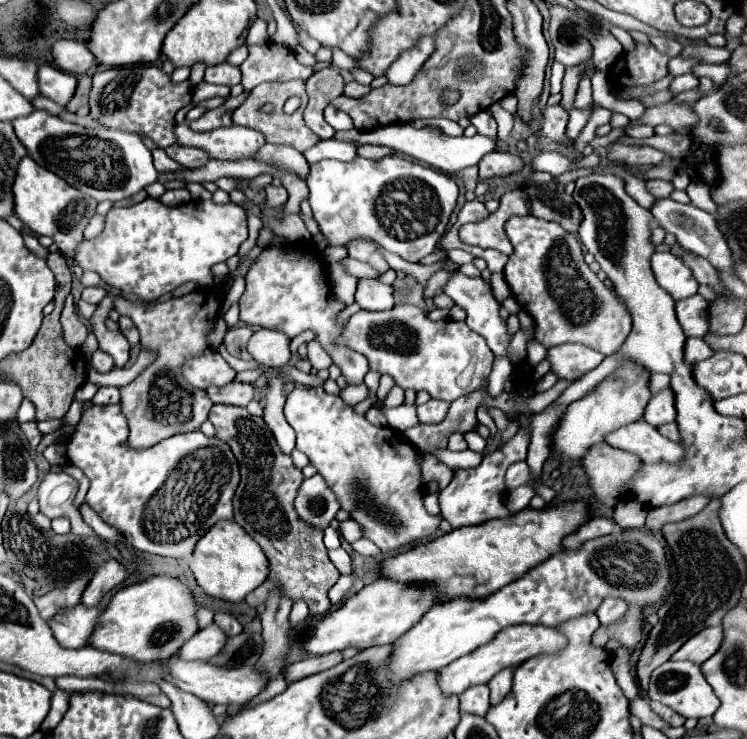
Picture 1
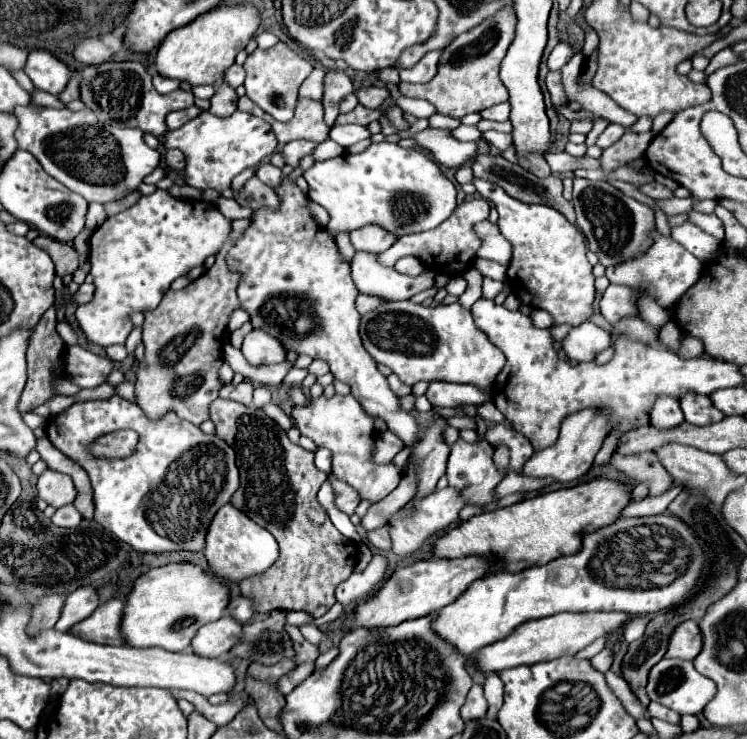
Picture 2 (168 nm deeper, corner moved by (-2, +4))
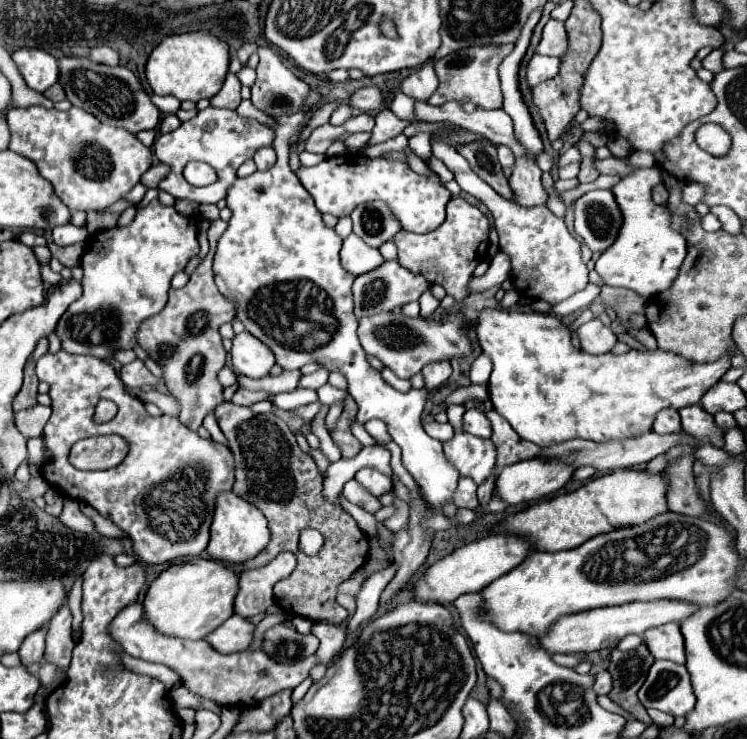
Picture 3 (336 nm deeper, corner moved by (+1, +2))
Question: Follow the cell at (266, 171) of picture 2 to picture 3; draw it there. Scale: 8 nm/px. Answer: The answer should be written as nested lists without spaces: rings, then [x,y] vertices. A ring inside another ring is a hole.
[[[274,148],[258,150],[258,152],[254,154],[254,162],[256,162],[256,166],[258,166],[260,172],[270,170],[270,168],[274,166],[274,162],[276,162],[276,152],[274,152]]]

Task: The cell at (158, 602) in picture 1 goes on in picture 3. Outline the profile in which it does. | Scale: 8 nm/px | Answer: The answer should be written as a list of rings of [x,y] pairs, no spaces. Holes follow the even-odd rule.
[[[194,558],[190,562],[172,564],[166,568],[148,588],[142,602],[144,622],[148,622],[156,632],[182,638],[182,640],[202,640],[208,632],[226,622],[234,610],[232,602],[238,590],[238,576],[216,560]]]

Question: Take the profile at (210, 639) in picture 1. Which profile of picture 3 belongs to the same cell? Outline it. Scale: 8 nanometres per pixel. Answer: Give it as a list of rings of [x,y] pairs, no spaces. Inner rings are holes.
[[[234,614],[222,626],[218,626],[214,632],[210,632],[206,636],[206,642],[220,654],[242,652],[250,646],[252,632],[254,632],[254,624],[248,622],[246,618],[240,618],[238,614]]]

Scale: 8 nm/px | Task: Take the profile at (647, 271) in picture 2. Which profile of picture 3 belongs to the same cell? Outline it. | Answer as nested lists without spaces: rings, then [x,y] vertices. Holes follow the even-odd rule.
[[[652,166],[636,168],[612,188],[616,202],[624,214],[624,226],[620,228],[620,238],[616,238],[616,242],[596,262],[596,272],[600,274],[604,284],[630,288],[644,298],[652,298],[668,290],[688,254],[684,236],[670,228],[668,212],[652,202],[650,192],[660,182],[662,174]]]

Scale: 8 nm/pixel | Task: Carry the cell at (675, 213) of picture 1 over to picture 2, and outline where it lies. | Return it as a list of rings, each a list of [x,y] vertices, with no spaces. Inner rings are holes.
[[[689,212],[689,220],[693,220],[693,224],[697,224],[699,228],[703,228],[707,234],[715,236],[719,242],[725,238],[723,222],[721,222],[715,214],[699,214],[699,212]]]

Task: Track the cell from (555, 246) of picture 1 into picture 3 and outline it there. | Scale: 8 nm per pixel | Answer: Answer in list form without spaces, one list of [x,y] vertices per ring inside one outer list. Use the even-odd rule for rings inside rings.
[[[440,140],[432,142],[432,154],[454,172],[454,178],[464,192],[484,202],[488,210],[492,212],[494,224],[500,236],[500,250],[510,256],[510,262],[512,262],[510,278],[520,296],[538,298],[554,306],[586,288],[588,268],[582,262],[580,242],[568,232],[562,218],[554,216],[546,206],[526,208],[516,204],[514,200],[502,198],[470,168],[470,164],[452,146]]]

